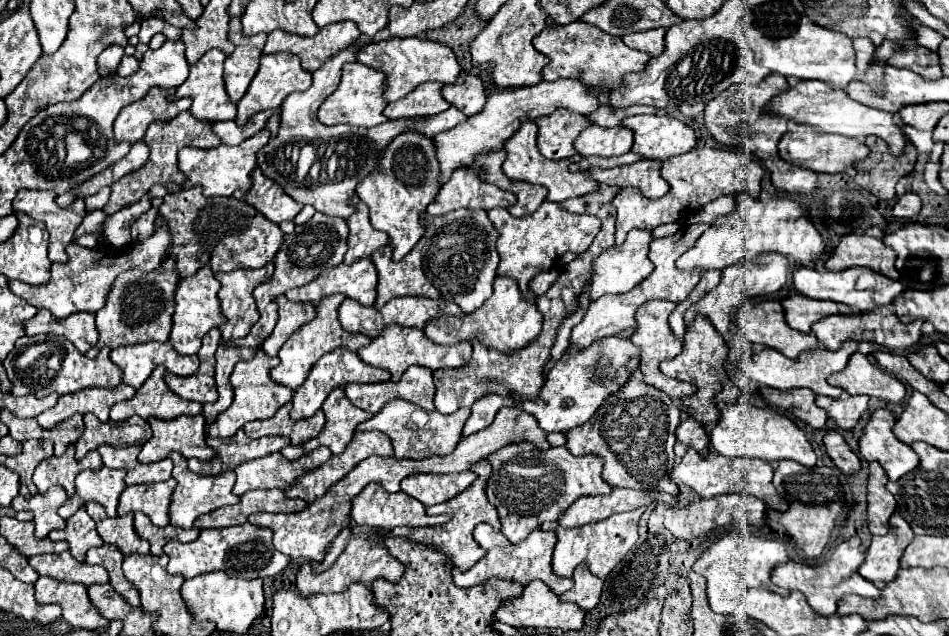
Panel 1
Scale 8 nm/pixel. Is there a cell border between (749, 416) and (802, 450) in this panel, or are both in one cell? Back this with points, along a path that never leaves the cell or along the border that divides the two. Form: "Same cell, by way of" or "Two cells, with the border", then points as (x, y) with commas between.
Same cell, by way of (767, 437)

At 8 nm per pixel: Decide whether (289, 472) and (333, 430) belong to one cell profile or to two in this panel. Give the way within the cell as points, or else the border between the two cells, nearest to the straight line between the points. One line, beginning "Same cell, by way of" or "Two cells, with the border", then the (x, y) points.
Two cells, with the border (280, 452), (291, 462), (297, 461), (305, 454), (319, 448), (330, 449), (332, 455)

